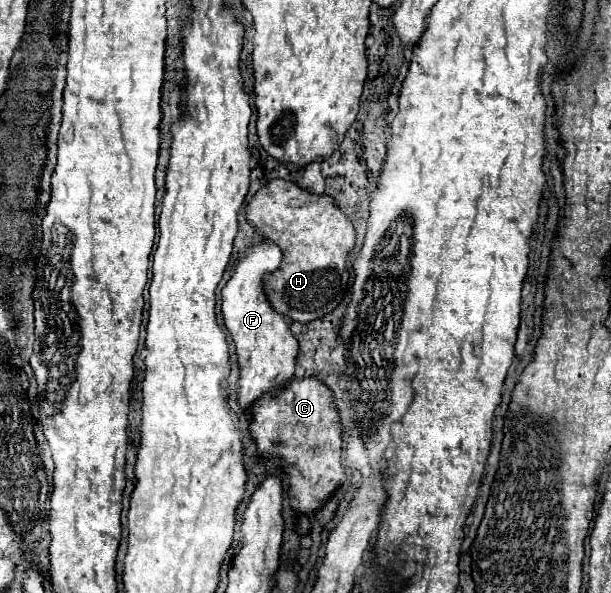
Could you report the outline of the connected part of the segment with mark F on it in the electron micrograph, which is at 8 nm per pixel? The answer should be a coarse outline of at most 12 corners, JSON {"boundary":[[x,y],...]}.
{"boundary":[[259,239],[221,291],[241,367],[241,407],[295,373],[299,343],[263,277],[281,249]]}

